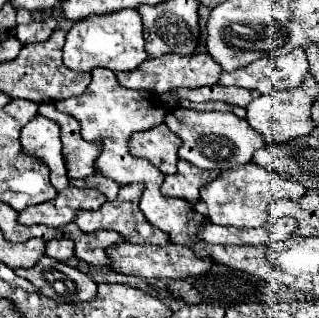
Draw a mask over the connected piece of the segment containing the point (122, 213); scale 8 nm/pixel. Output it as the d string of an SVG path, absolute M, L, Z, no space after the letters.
M143 183L123 185L119 189L119 195L117 195L115 201L105 201L97 211L79 211L73 219L73 223L85 233L93 233L93 231L99 231L99 229L111 229L111 231L119 233L123 237L123 241L129 241L129 243L135 243L135 245L149 243L149 245L161 245L163 247L169 241L169 237L161 229L153 227L145 219L145 215L141 213L139 203L137 203L137 197L141 197L141 193L143 193Z

